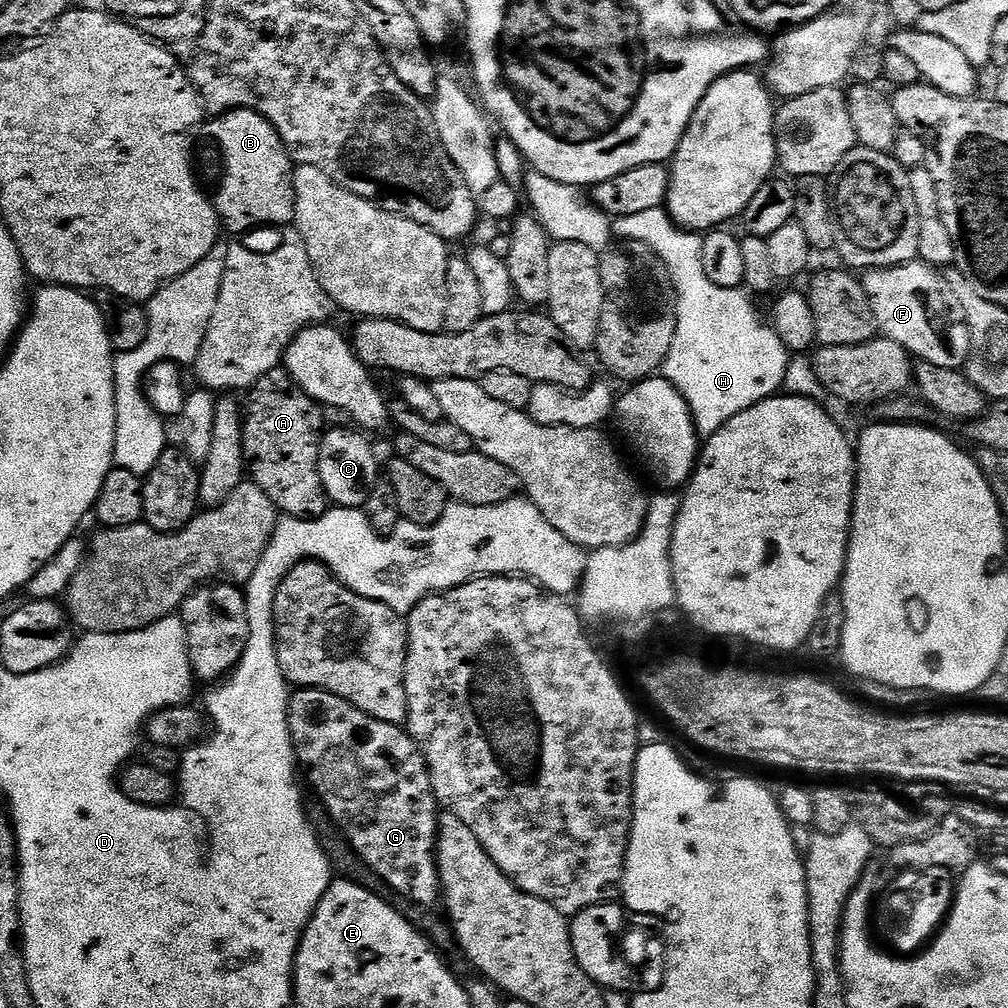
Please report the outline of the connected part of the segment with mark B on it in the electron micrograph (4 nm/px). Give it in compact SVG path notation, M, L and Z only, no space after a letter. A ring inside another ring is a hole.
M236 108L209 120L212 121L205 126L204 132L220 147L220 156L224 159L224 181L214 195L216 214L220 217L221 225L232 232L248 232L263 224L291 225L296 214L296 191L292 185L294 165L278 130L274 130L274 126L262 118L262 114L249 108Z

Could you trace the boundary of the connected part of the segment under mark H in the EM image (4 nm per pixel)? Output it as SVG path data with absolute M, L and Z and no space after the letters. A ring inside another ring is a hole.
M655 208L654 210L645 210L642 214L630 214L629 216L618 216L612 220L613 237L620 240L637 240L646 246L650 246L650 250L654 250L654 254L658 254L658 258L662 258L662 262L666 266L666 270L672 279L672 289L676 291L676 333L674 334L674 342L670 346L670 354L664 359L662 376L675 386L684 396L685 402L688 403L689 412L692 415L692 421L696 424L696 431L701 437L707 438L716 433L719 428L726 422L730 422L730 418L734 418L742 410L746 410L750 406L754 406L758 402L762 402L768 396L775 396L783 389L784 379L786 378L786 366L790 359L788 347L778 338L778 334L772 331L767 323L760 321L760 316L756 313L756 308L751 304L749 293L740 288L723 288L722 286L714 286L714 282L710 282L710 278L706 278L706 270L702 270L702 246L703 239L697 233L687 231L676 224L671 216L668 215L664 208Z

